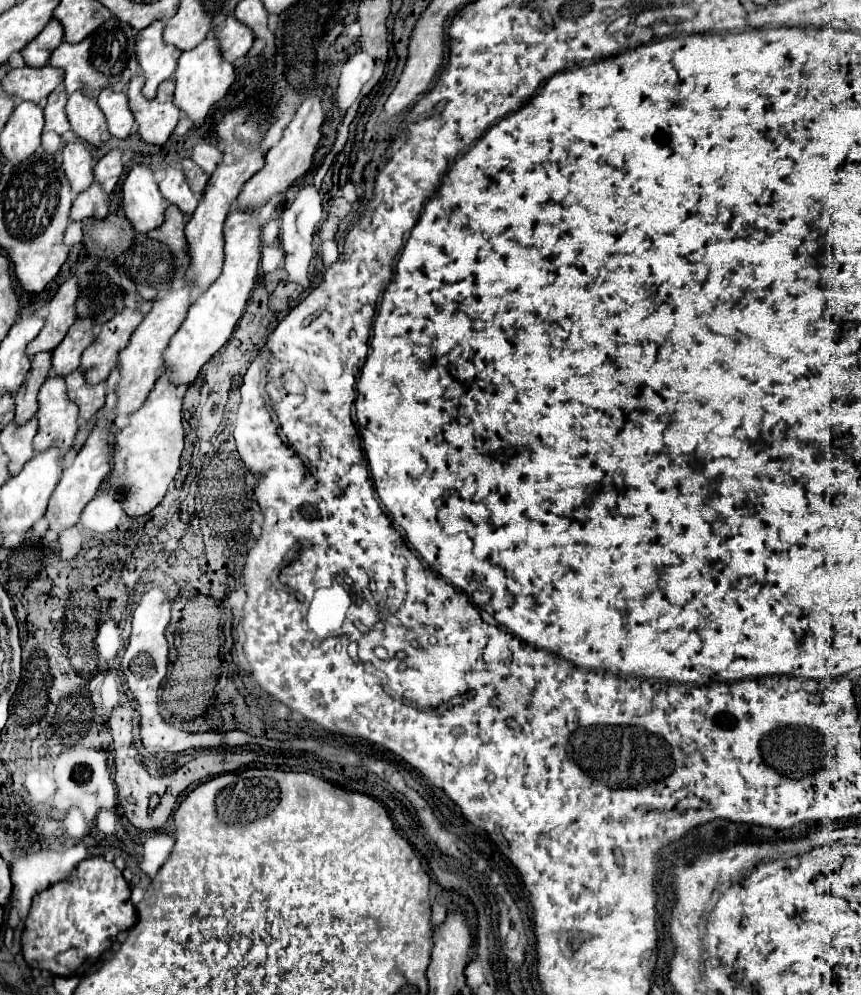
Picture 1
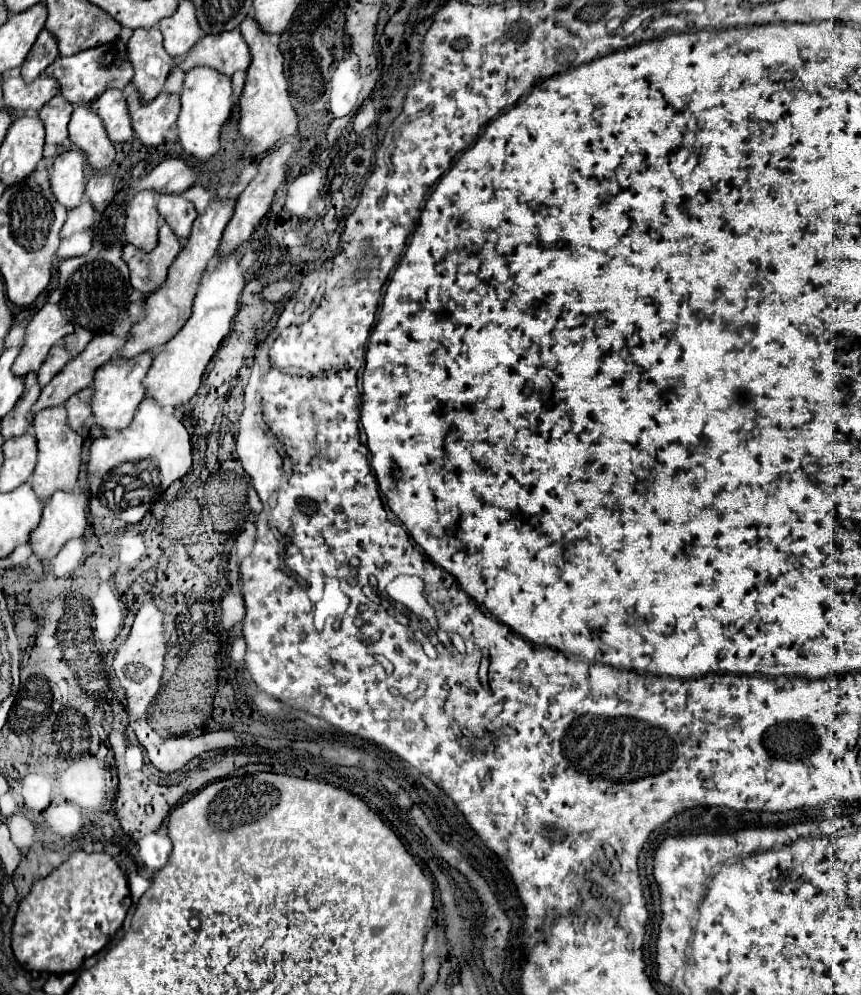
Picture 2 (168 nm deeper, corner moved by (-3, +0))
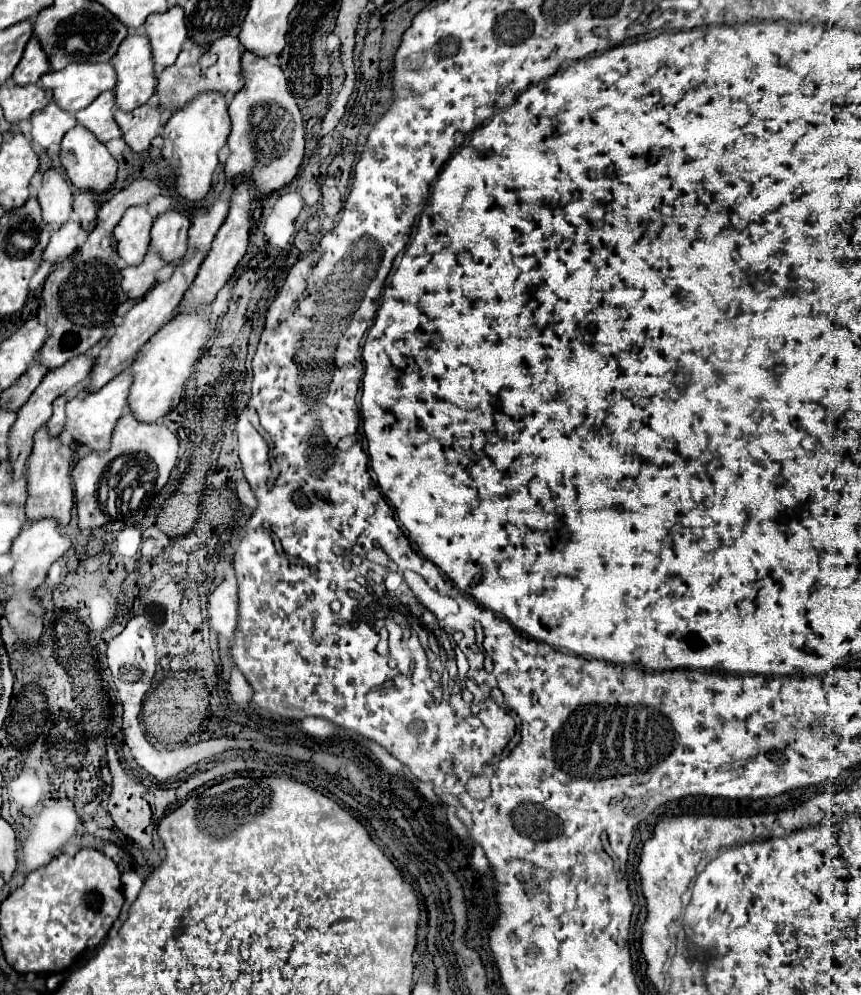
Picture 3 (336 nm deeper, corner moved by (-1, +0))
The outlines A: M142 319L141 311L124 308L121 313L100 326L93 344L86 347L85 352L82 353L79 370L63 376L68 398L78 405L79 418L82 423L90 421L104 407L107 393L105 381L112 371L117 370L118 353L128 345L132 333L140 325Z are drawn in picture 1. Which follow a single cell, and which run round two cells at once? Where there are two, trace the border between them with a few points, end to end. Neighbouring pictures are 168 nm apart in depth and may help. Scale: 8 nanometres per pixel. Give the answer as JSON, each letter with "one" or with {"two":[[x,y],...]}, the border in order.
{"A":{"two":[[79,370],[90,384],[104,382]]}}

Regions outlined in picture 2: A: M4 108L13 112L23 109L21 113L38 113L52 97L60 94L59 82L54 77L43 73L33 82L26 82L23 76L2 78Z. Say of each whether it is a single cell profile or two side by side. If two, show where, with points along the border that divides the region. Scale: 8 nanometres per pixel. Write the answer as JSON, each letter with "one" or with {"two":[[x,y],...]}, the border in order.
{"A":"one"}

